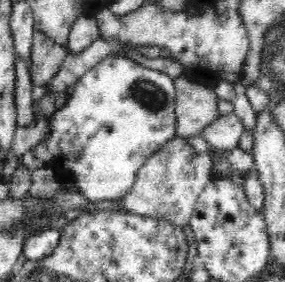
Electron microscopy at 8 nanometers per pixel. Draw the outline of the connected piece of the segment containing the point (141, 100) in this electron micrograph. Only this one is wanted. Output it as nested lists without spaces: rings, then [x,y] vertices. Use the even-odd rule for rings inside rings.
[[[111,57],[87,70],[74,88],[69,100],[50,118],[50,133],[22,155],[21,164],[34,171],[61,162],[69,168],[77,190],[87,200],[122,200],[131,192],[142,164],[176,136],[175,82],[167,74],[141,66],[129,58]]]

